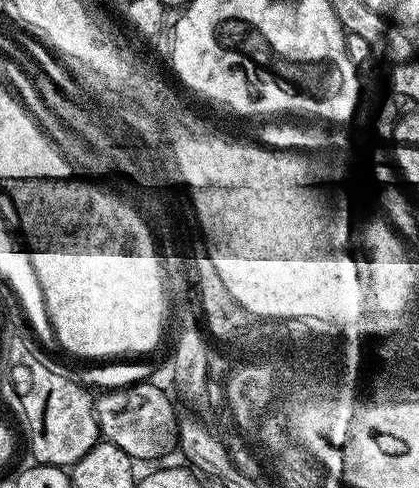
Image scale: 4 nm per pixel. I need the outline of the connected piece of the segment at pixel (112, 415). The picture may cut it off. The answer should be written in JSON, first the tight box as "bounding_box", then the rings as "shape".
{"bounding_box":[94,381,178,461],"shape":[[[152,381],[135,383],[129,387],[114,387],[103,392],[104,395],[94,403],[96,424],[100,426],[101,436],[107,442],[118,445],[134,461],[157,461],[178,443],[178,422],[176,407],[168,400],[168,395]]]}

